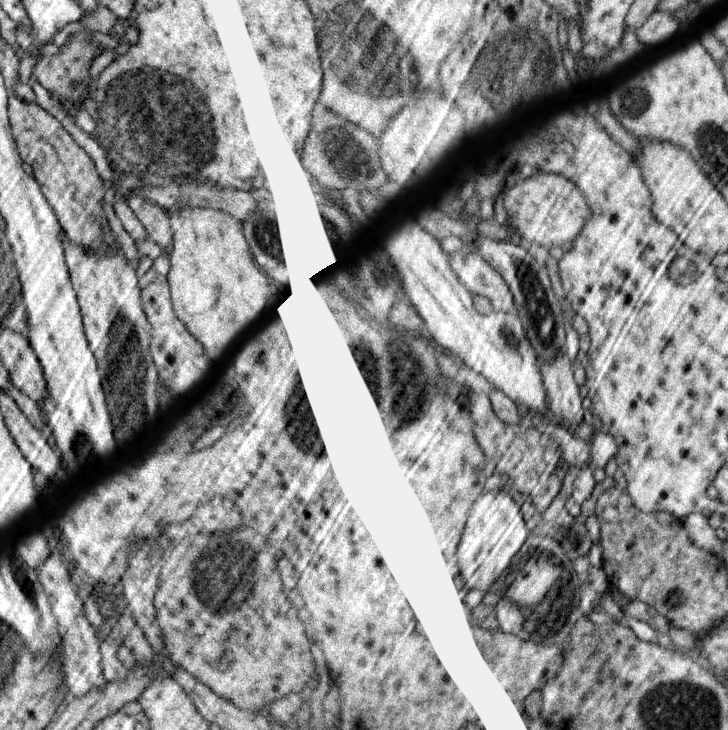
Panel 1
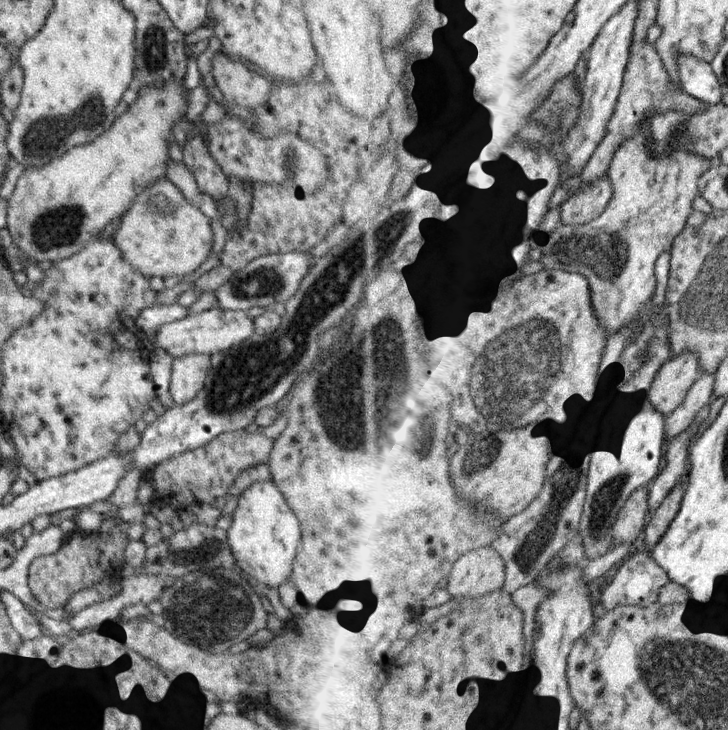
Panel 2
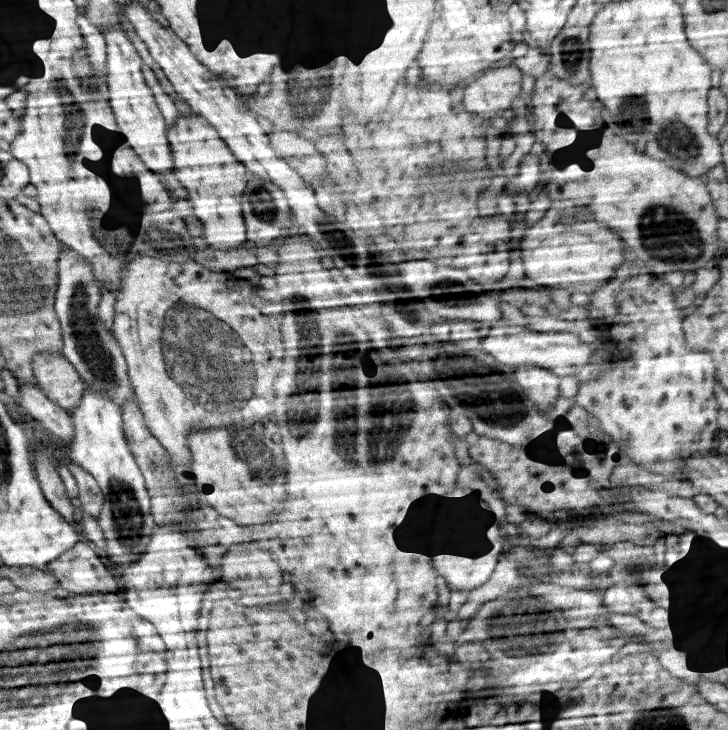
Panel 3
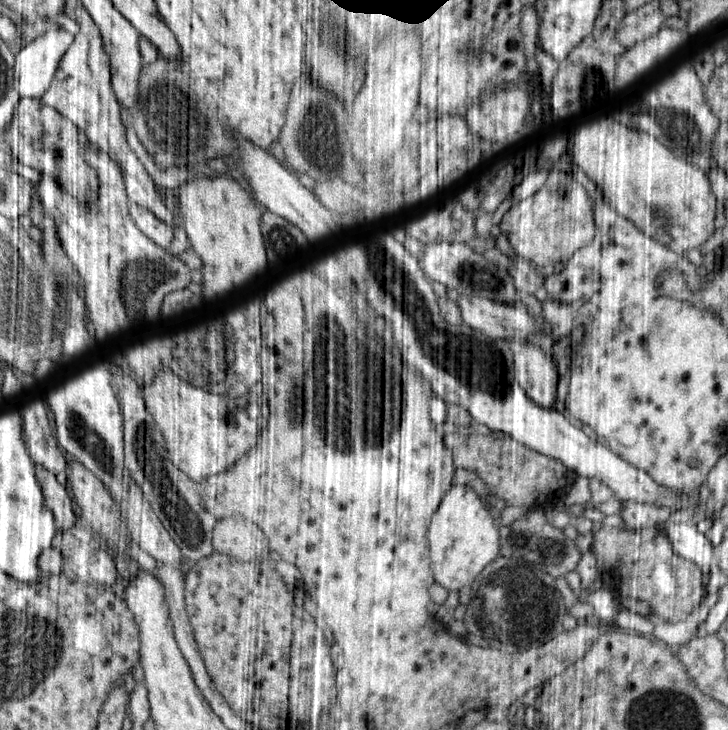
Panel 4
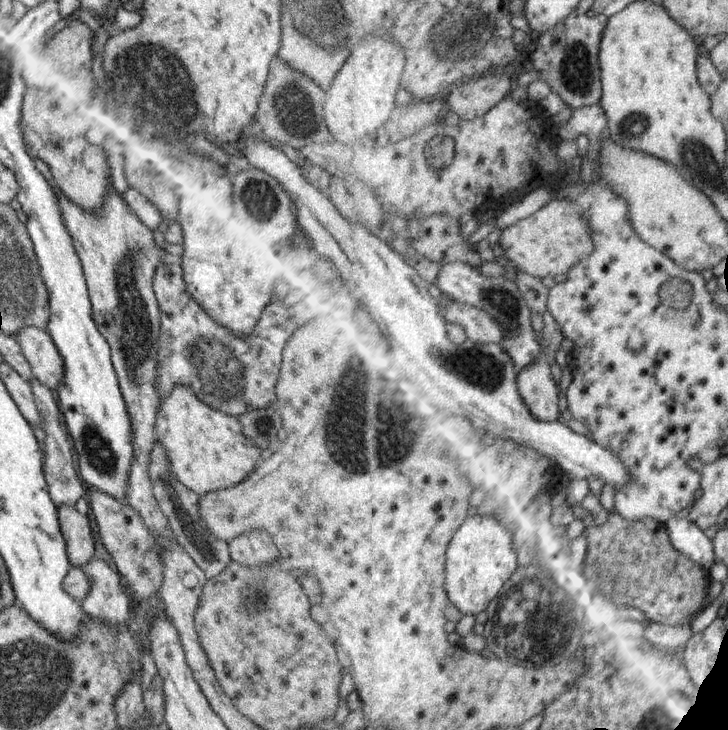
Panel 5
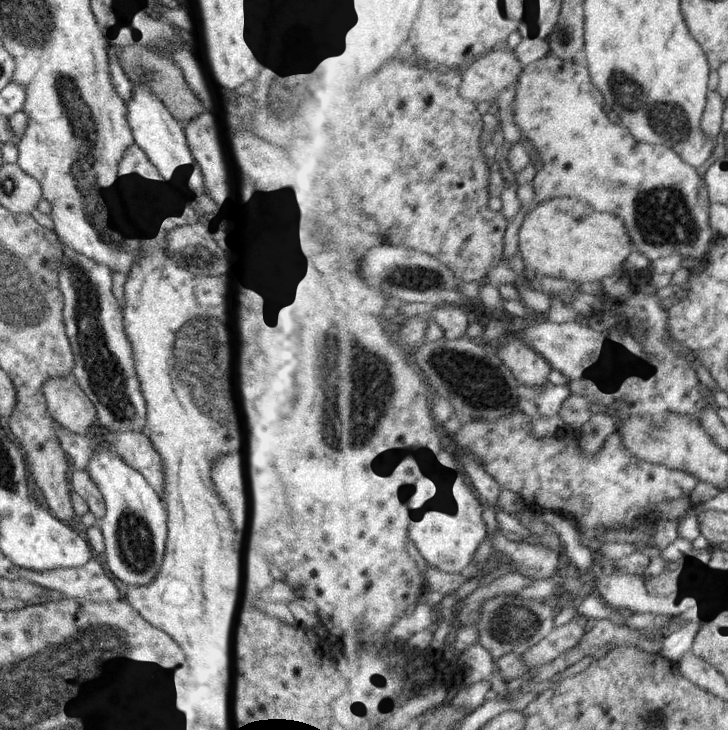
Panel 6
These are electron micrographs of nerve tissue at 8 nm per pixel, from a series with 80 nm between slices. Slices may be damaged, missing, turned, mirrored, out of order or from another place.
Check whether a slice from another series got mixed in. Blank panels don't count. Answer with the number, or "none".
none

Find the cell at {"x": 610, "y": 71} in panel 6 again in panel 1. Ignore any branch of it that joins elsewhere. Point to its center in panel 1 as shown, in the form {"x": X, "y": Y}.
{"x": 666, "y": 87}

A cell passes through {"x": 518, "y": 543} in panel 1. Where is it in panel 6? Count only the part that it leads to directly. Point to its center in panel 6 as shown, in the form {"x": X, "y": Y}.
{"x": 447, "y": 527}

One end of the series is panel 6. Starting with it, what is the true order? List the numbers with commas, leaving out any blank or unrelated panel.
6, 3, 2, 4, 5, 1

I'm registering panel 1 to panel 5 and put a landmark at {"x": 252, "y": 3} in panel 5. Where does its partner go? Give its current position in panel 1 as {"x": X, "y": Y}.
{"x": 293, "y": 34}

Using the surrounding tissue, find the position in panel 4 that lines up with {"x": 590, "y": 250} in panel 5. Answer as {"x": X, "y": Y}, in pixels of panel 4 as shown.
{"x": 586, "y": 234}

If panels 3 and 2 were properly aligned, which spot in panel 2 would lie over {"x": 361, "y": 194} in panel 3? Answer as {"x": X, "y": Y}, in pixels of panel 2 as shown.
{"x": 369, "y": 181}

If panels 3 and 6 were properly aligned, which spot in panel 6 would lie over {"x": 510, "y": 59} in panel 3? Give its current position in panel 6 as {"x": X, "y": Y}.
{"x": 505, "y": 47}

